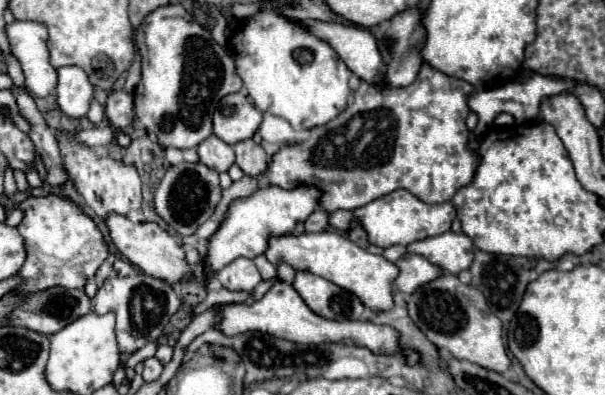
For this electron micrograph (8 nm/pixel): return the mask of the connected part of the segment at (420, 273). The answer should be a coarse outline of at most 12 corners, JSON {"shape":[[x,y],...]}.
{"shape":[[402,255],[396,261],[394,287],[414,293],[436,279],[442,269],[422,255]]}

